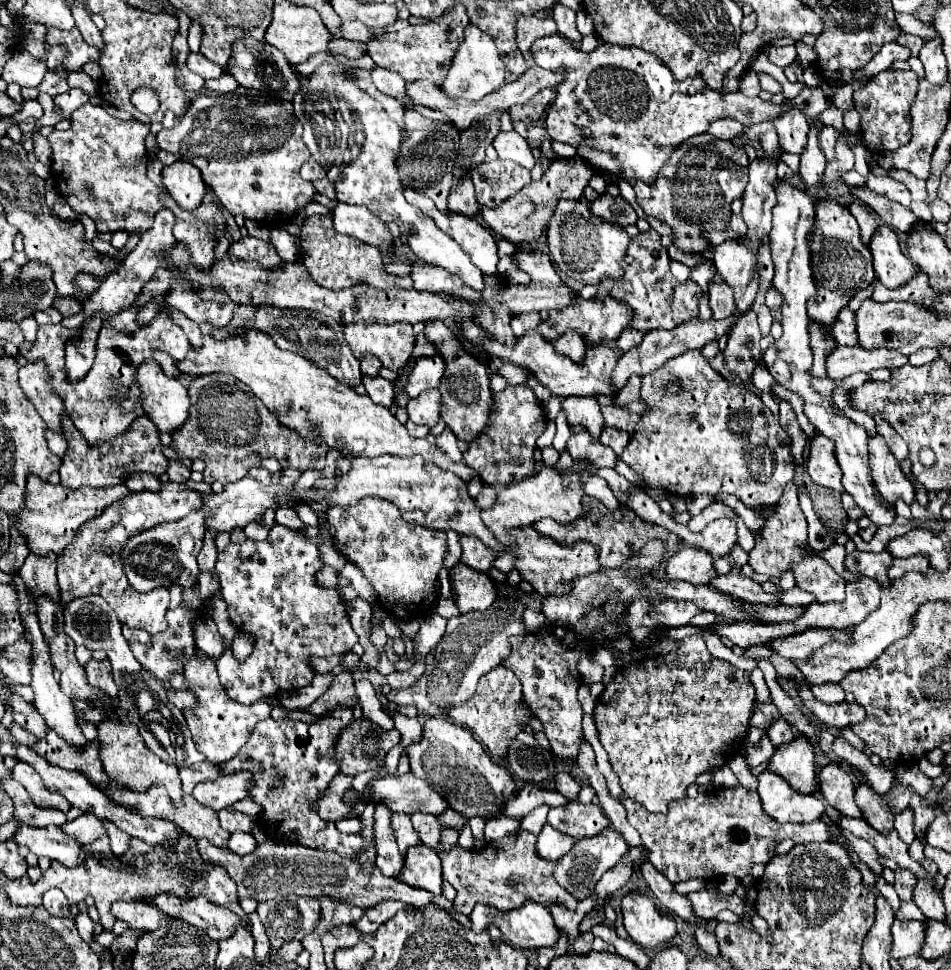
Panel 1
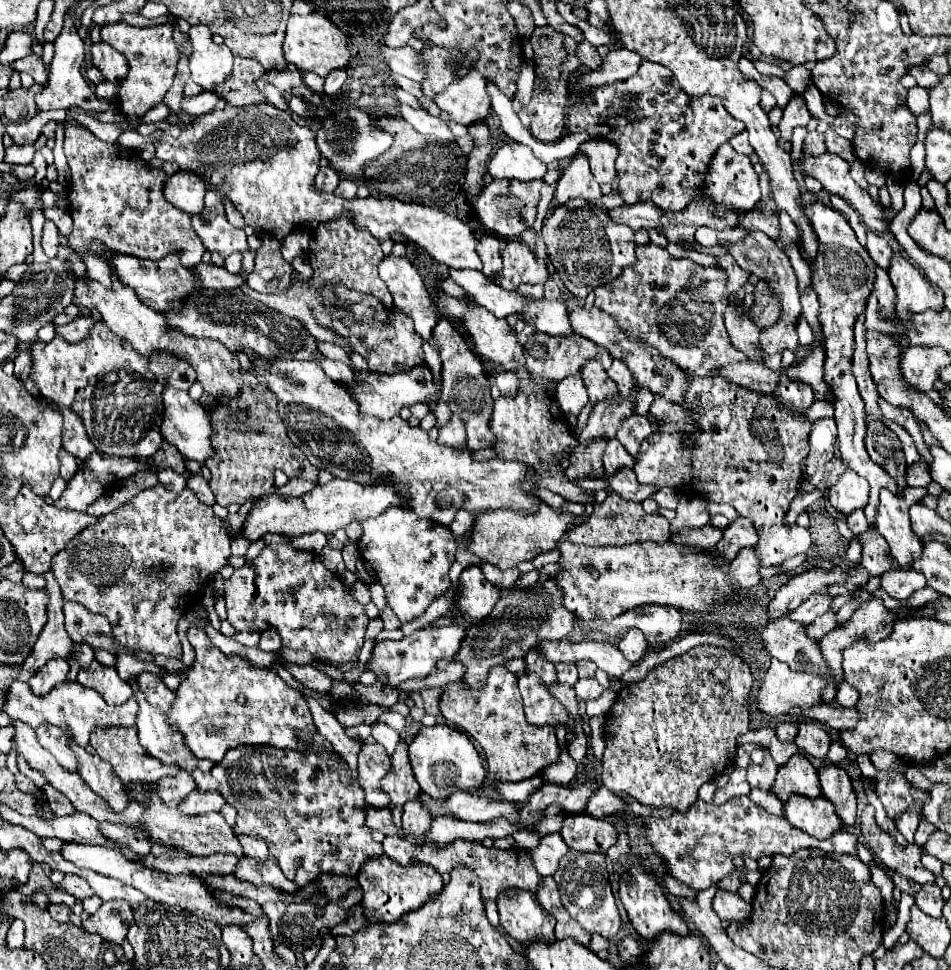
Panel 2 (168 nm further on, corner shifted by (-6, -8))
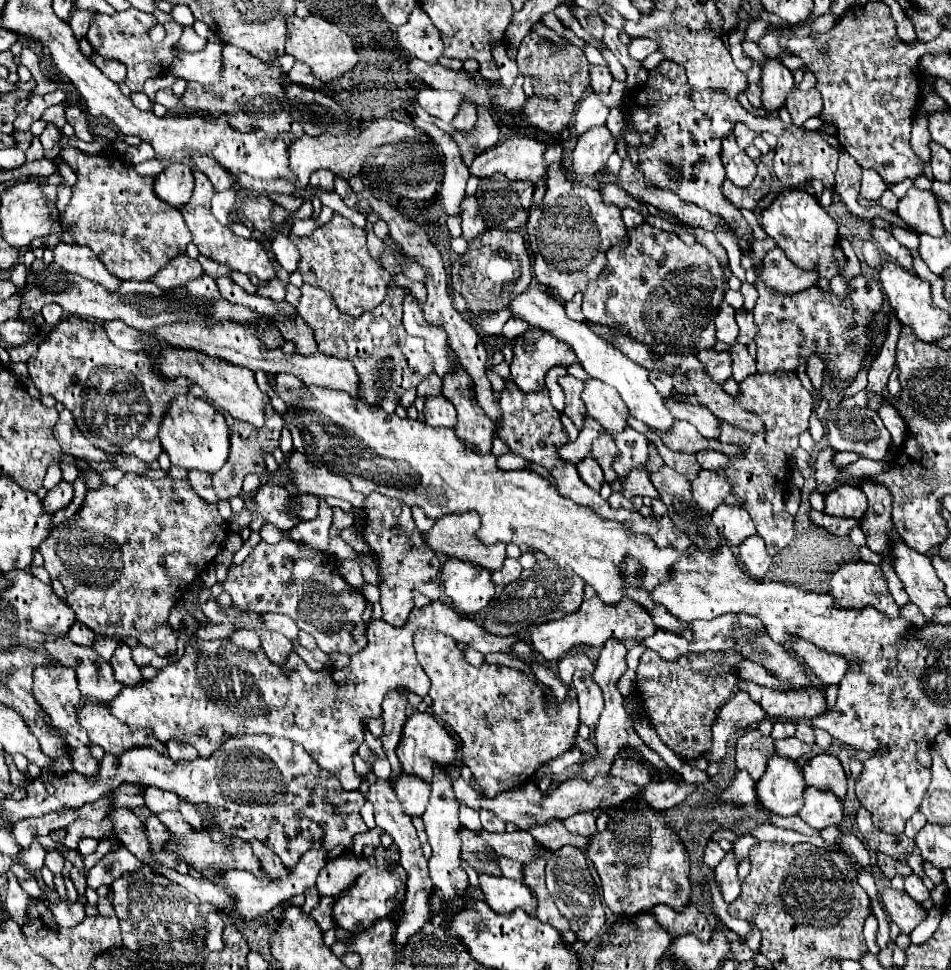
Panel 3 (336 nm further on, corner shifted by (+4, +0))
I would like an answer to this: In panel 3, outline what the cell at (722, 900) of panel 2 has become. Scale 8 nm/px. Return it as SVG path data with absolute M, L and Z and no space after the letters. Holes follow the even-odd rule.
M727 852L727 856L715 868L715 884L719 886L721 896L727 904L731 904L739 896L741 882L737 878L737 864L733 852Z

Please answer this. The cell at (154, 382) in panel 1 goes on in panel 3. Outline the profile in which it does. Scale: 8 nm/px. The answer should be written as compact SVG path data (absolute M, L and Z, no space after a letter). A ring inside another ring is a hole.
M181 394L171 400L167 414L159 426L159 440L163 450L169 454L173 466L181 466L185 470L201 470L201 472L217 472L229 454L229 426L221 412L217 412L211 404L191 394Z

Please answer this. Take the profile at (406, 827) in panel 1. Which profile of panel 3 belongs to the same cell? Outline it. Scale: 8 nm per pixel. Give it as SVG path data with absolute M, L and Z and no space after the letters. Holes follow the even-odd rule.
M403 774L399 782L395 784L395 796L399 796L399 802L403 804L403 812L409 816L421 816L429 804L429 792L431 786L419 780L417 776Z

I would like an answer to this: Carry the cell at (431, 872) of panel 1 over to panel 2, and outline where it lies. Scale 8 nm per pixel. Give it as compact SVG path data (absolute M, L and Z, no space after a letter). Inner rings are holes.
M387 856L381 858L369 858L359 872L357 880L363 888L363 912L369 922L397 922L405 912L411 912L425 904L433 894L441 892L443 878L437 870L429 868L427 864L415 862L411 866L401 866Z

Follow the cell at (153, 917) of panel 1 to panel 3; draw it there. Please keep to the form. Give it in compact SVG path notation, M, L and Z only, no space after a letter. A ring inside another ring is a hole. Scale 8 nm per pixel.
M57 902L57 904L49 904L55 922L59 926L77 926L85 920L85 906L81 902L75 904L67 904L67 902Z

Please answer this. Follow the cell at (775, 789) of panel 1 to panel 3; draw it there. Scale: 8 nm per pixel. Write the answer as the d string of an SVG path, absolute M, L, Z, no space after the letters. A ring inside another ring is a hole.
M805 788L805 804L797 814L807 826L823 830L827 826L837 826L843 818L843 804L833 792Z

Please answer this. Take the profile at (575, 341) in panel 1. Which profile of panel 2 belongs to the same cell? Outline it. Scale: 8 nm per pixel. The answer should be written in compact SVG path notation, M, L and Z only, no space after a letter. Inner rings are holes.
M589 360L581 372L583 372L583 382L587 386L587 392L589 392L589 404L591 406L595 406L597 402L601 402L609 396L619 394L617 384L607 376L607 372L603 370L603 366L599 362Z

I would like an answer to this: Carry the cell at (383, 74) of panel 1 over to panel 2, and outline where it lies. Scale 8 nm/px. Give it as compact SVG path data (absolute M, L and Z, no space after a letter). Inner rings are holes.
M401 106L401 116L415 128L419 130L421 134L429 134L429 136L435 136L439 140L447 140L449 144L455 144L455 134L449 130L449 126L445 122L441 122L439 118L435 116L429 116L423 108L419 110L413 110L409 106Z

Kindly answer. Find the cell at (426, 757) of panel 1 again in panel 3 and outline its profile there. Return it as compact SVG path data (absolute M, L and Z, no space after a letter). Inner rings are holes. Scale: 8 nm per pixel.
M413 712L407 718L407 724L403 726L403 736L401 736L401 742L397 748L397 756L399 756L399 762L401 762L405 774L419 776L423 782L431 784L431 780L439 768L443 768L443 770L447 770L451 766L455 768L455 762L459 760L459 742L451 732L445 730L445 726L433 714Z

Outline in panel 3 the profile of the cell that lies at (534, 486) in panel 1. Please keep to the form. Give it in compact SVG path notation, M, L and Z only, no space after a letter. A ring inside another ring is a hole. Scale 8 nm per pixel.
M463 512L459 516L443 516L443 518L439 518L437 524L429 532L423 534L423 538L439 554L453 556L453 558L467 560L467 562L475 562L475 564L483 566L485 570L489 570L489 572L499 570L503 566L503 560L505 560L505 544L485 546L477 538L477 530L479 530L479 516L475 516L475 512Z

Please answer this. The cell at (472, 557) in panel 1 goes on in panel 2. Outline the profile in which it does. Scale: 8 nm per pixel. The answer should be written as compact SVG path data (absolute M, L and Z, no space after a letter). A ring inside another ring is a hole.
M481 564L481 570L485 574L485 578L501 588L501 590L507 590L507 588L513 588L515 582L521 578L521 572L517 568L509 568L509 570L499 570L499 568L493 568L493 564Z

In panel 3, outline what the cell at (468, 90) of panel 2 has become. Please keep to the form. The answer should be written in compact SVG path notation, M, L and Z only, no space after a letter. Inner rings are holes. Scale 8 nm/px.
M417 88L417 102L421 108L425 108L431 116L437 116L443 122L451 122L455 114L459 112L459 104L463 98L457 92L447 90L435 90L435 88Z

